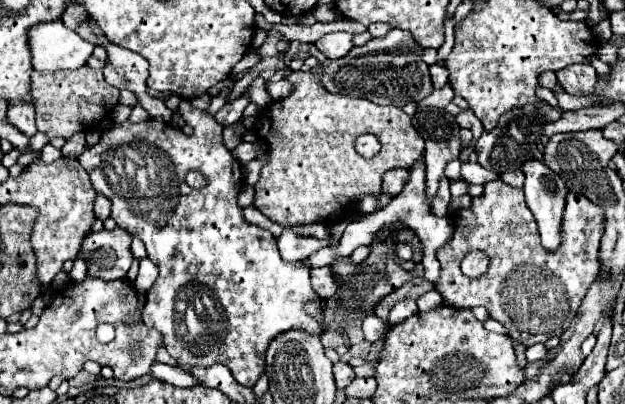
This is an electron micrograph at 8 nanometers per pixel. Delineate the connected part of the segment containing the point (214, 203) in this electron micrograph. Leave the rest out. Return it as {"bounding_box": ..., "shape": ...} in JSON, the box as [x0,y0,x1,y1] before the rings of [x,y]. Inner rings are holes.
{"bounding_box":[77,99,321,388],"shape":[[[182,99],[178,110],[194,130],[191,136],[151,118],[139,124],[127,120],[105,130],[101,142],[87,148],[77,160],[87,170],[93,188],[113,202],[111,218],[117,226],[137,236],[145,244],[149,260],[159,268],[159,276],[147,292],[143,322],[163,334],[167,352],[181,368],[225,364],[239,384],[253,388],[265,370],[265,348],[273,336],[291,328],[321,334],[319,322],[305,312],[305,304],[319,300],[319,296],[311,286],[309,268],[303,262],[283,262],[275,238],[243,220],[243,210],[237,204],[243,174],[237,162],[237,176],[233,176],[235,158],[223,144],[223,126],[217,124],[215,116],[194,108],[189,100]],[[189,170],[199,170],[211,178],[211,184],[201,190],[189,188],[185,182]]]}

